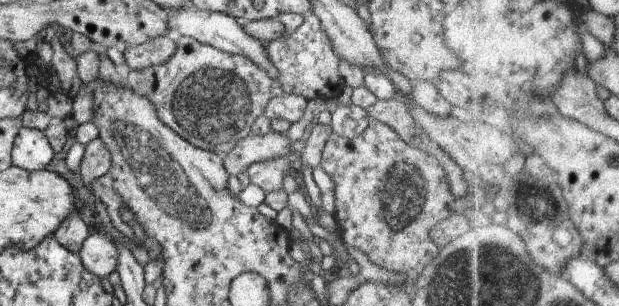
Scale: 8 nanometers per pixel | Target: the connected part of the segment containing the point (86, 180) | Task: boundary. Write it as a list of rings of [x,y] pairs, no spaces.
[[[95,137],[91,142],[84,144],[84,153],[79,164],[79,176],[83,182],[83,186],[91,194],[89,184],[95,178],[104,175],[109,170],[111,164],[111,156],[109,150],[105,148],[105,144],[101,142],[101,138]]]

